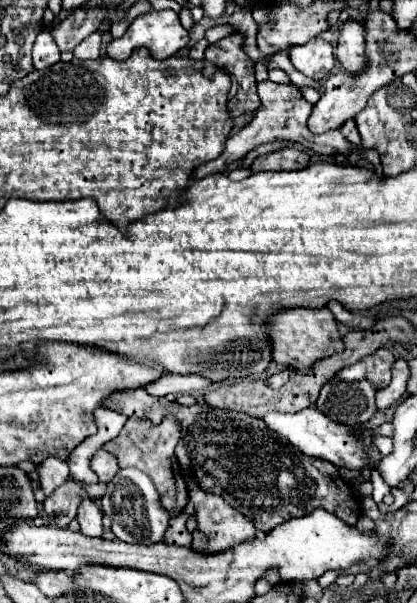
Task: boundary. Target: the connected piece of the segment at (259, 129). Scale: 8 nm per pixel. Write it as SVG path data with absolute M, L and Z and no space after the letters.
M262 82L258 84L258 96L262 100L262 106L256 110L254 118L244 126L240 128L236 134L232 134L228 140L226 140L226 148L224 152L216 158L216 160L210 160L202 166L198 166L194 170L194 178L206 178L210 174L216 174L216 172L224 172L232 162L236 160L242 160L250 150L254 150L256 146L260 144L270 144L270 142L276 142L276 140L286 140L286 142L298 142L318 154L336 154L336 152L346 152L348 150L348 142L346 138L340 134L340 130L330 130L326 134L312 134L308 130L307 122L312 112L312 105L303 98L302 92L298 86L294 84L276 84L276 82Z

